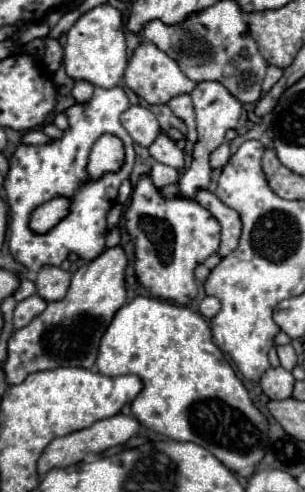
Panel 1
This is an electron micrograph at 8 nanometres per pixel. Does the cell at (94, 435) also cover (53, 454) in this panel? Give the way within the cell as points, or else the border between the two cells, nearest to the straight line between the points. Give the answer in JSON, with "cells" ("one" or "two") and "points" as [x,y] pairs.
{"cells":"one","points":[[75,445]]}

